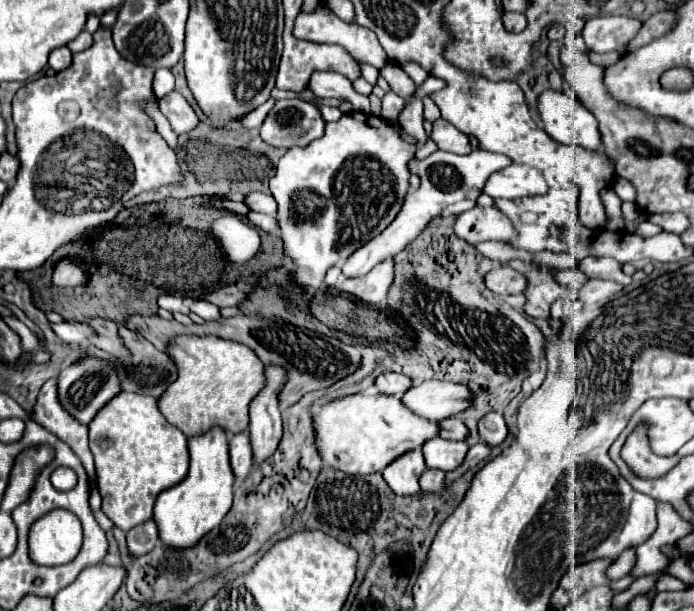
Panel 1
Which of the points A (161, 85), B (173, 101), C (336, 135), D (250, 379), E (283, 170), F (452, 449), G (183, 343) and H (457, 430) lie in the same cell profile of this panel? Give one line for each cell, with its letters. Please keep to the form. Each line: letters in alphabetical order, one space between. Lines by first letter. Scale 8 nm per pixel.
A
B
C E
D G
F
H

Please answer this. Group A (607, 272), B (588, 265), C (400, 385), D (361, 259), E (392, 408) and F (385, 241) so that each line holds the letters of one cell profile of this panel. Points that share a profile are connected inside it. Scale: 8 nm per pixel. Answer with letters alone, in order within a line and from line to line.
A B
C
D F
E

